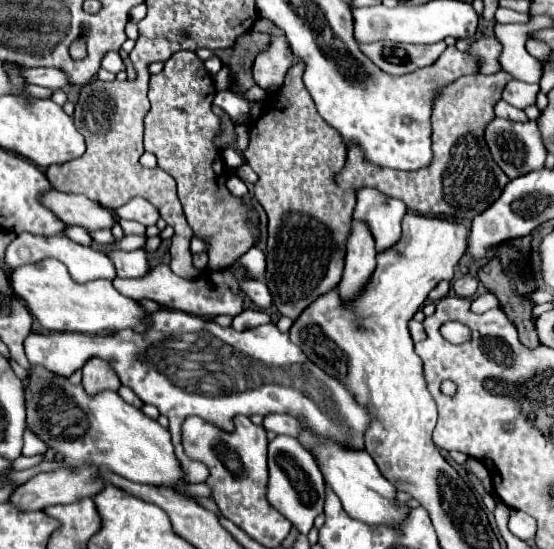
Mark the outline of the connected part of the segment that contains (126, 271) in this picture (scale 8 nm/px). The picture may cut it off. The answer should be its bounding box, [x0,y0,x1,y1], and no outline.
[106,249,148,277]

